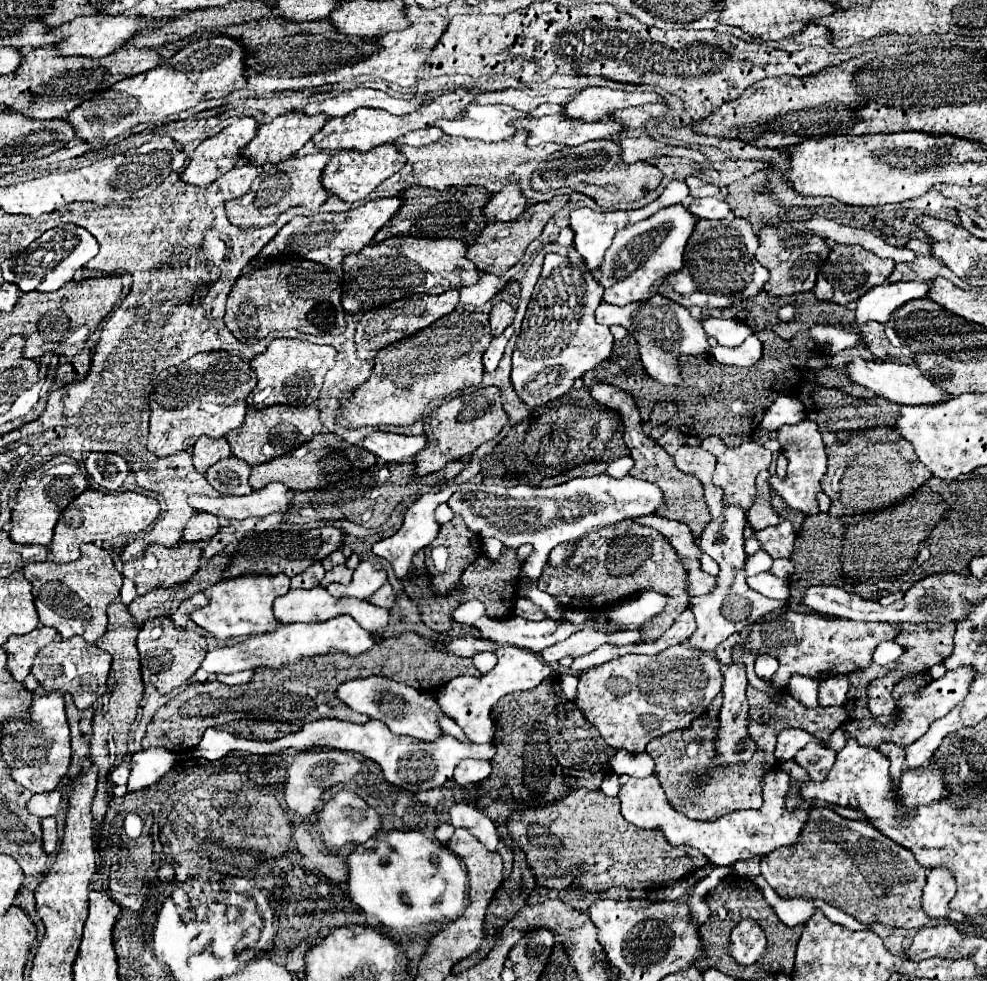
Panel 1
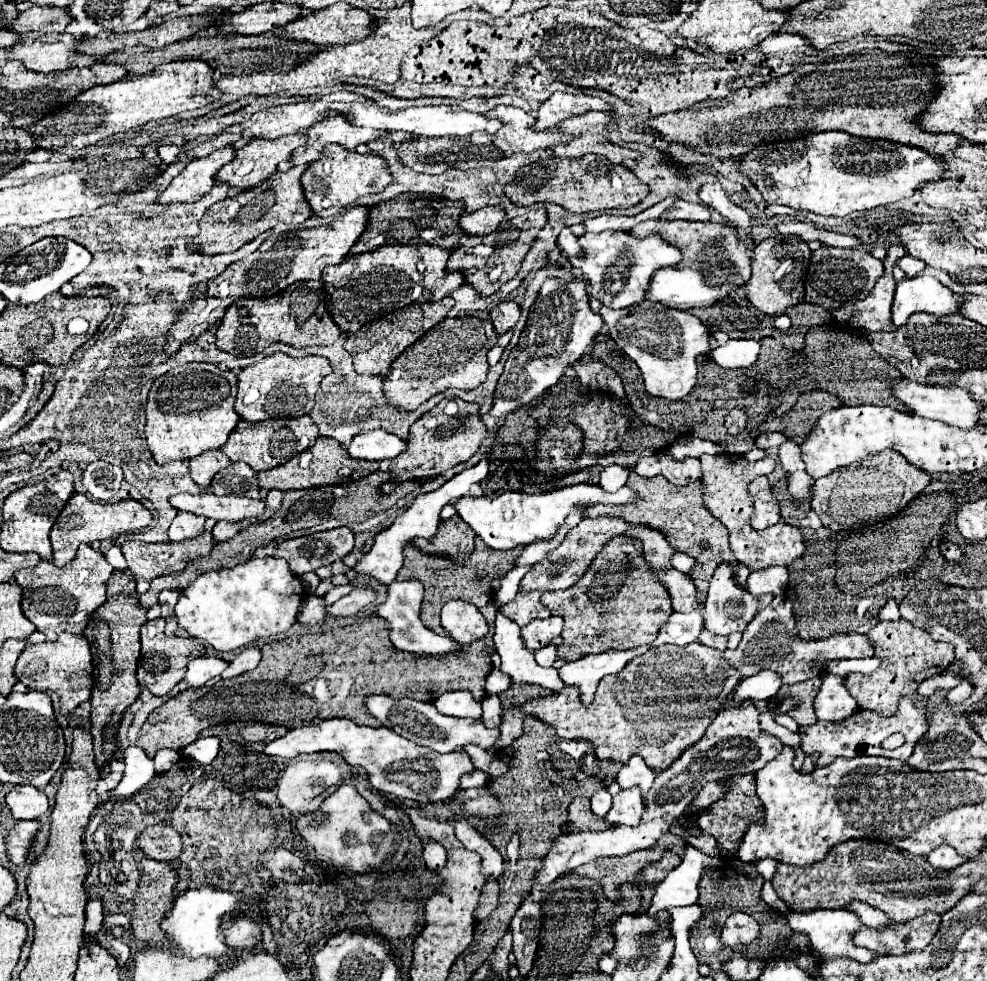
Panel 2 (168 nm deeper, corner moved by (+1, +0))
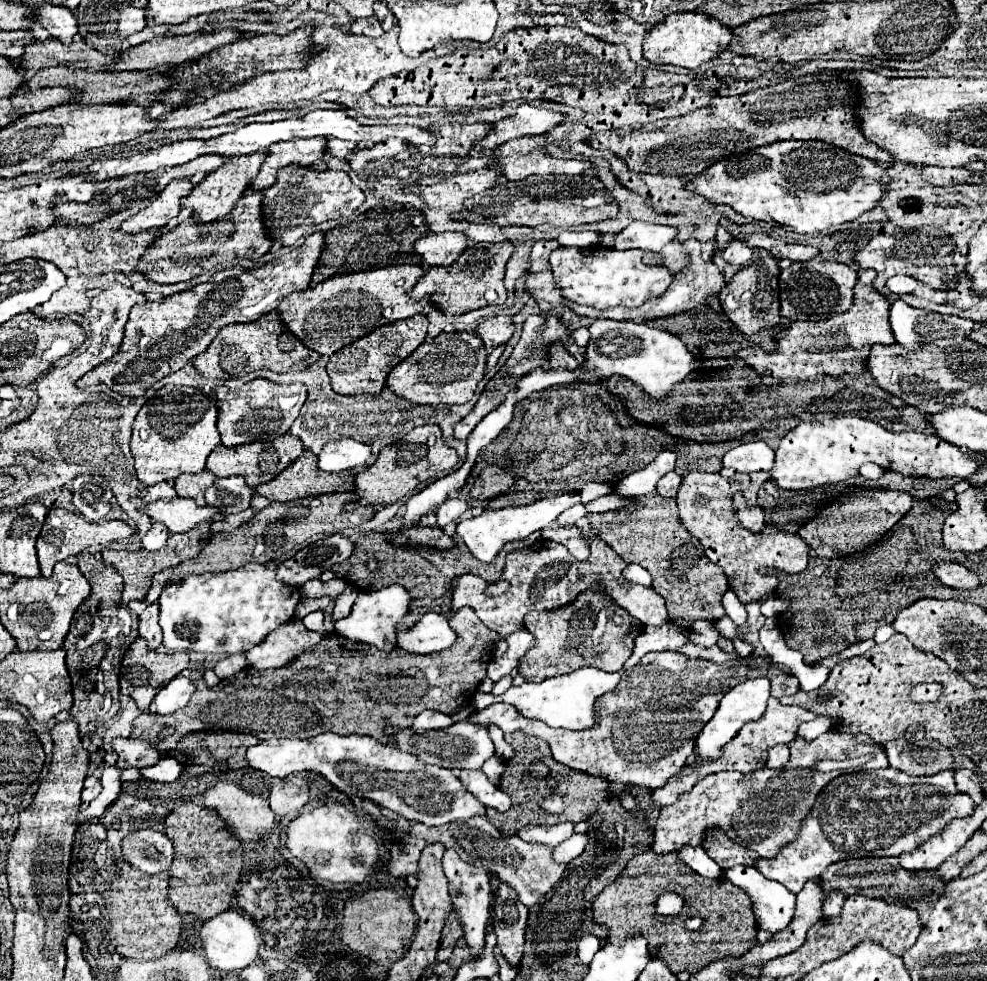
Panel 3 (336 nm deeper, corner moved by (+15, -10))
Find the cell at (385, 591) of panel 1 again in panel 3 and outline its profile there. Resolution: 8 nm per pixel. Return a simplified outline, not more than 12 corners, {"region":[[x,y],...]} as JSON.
{"region":[[293,619],[245,653],[255,669],[279,669],[321,641]]}

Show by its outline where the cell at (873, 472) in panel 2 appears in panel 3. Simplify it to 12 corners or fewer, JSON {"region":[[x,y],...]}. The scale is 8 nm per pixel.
{"region":[[857,487],[799,529],[821,559],[861,553],[911,509]]}

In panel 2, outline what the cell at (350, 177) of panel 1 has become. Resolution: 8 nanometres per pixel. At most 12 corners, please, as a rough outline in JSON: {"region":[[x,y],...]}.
{"region":[[339,145],[303,173],[305,197],[321,217],[383,191],[383,157]]}

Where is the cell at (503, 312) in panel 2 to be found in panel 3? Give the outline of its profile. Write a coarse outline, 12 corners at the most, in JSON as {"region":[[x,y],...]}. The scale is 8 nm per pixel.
{"region":[[507,315],[489,317],[477,327],[487,347],[505,345],[515,325]]}

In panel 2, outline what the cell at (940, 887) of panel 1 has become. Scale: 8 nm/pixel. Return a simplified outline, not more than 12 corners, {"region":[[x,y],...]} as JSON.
{"region":[[943,845],[927,855],[935,869],[959,867],[963,863],[953,847]]}

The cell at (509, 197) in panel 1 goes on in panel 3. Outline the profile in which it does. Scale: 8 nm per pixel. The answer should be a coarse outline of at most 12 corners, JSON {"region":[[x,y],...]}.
{"region":[[429,233],[413,253],[429,267],[447,267],[461,255],[461,233]]}

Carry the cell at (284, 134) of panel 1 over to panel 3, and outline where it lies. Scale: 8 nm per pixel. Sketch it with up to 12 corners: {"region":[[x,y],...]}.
{"region":[[265,153],[231,157],[181,207],[195,223],[225,217],[259,173]]}

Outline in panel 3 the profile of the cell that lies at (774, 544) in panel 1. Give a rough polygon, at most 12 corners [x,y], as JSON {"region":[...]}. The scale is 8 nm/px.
{"region":[[693,471],[681,523],[741,603],[773,593],[761,569],[803,571],[809,545],[749,533],[733,497],[749,475]]}

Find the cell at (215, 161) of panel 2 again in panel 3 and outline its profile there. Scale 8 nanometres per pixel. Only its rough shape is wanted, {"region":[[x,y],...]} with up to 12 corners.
{"region":[[189,179],[171,181],[143,211],[119,231],[141,233],[167,225],[193,189]]}

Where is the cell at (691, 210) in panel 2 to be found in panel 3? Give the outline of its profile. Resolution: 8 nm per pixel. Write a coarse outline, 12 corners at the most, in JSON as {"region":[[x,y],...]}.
{"region":[[635,221],[617,233],[613,249],[661,251],[677,229]]}

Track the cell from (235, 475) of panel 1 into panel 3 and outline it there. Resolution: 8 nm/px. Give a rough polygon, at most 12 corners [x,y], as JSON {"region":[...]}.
{"region":[[241,477],[217,479],[205,491],[229,515],[247,509],[255,491]]}

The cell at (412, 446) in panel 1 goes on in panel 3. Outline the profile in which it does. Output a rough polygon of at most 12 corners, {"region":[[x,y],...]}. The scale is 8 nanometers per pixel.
{"region":[[353,439],[323,445],[317,467],[337,473],[367,465],[371,449]]}

